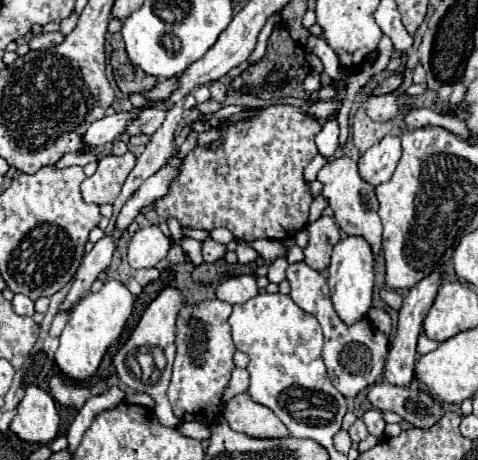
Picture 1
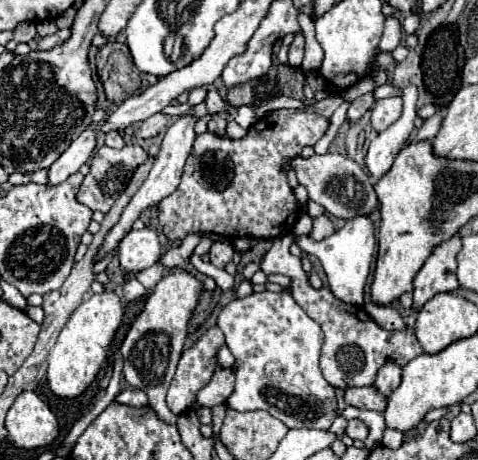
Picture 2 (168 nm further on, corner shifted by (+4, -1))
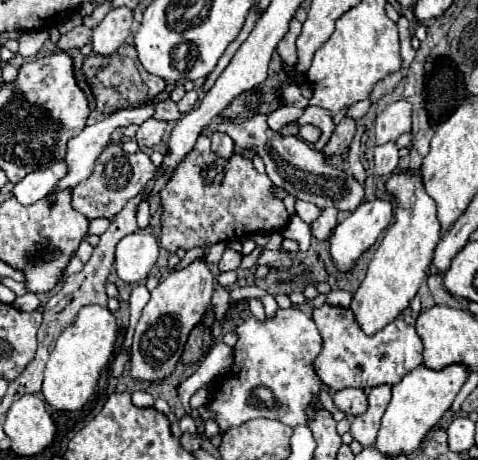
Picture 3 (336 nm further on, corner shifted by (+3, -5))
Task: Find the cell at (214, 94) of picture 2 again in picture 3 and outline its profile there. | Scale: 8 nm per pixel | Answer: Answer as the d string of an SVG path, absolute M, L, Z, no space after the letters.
M220 115L208 125L210 131L222 131L234 139L234 143L240 149L256 151L260 159L266 165L266 175L270 181L282 189L286 189L290 195L302 201L310 201L324 207L336 207L340 211L354 211L364 201L364 189L362 185L346 171L336 169L326 163L324 155L316 149L312 149L304 139L296 135L280 135L278 131L270 129L266 123L266 115L254 115L252 119L244 123L232 123L230 119L222 119Z

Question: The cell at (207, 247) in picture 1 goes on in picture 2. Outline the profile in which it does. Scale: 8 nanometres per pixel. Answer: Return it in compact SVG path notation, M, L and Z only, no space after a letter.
M213 243L211 249L209 249L211 263L213 263L215 267L219 267L219 269L223 269L223 267L231 261L233 253L235 253L235 251L233 251L233 247L231 247L229 243Z

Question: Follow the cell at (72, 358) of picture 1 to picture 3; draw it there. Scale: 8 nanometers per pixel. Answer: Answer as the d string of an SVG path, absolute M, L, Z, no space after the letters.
M88 305L80 309L76 323L64 329L62 335L58 337L44 369L42 395L52 409L78 411L90 401L90 397L94 395L98 377L102 369L108 365L108 359L112 355L116 333L118 333L118 327L116 327L114 313L110 313L110 309L96 307L96 305Z

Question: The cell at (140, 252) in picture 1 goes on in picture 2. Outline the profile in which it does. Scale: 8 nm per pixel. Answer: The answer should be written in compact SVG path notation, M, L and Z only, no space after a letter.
M145 227L141 231L129 231L119 243L121 269L137 273L155 265L161 257L161 243L153 229Z

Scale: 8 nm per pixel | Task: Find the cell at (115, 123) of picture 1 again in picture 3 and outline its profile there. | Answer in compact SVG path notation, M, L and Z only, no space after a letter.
M64 161L52 165L50 169L44 169L44 171L32 171L18 185L14 185L12 195L22 205L32 205L32 203L44 199L52 191L52 187L56 185L56 181L60 177L64 177L64 171L68 171L64 167Z

